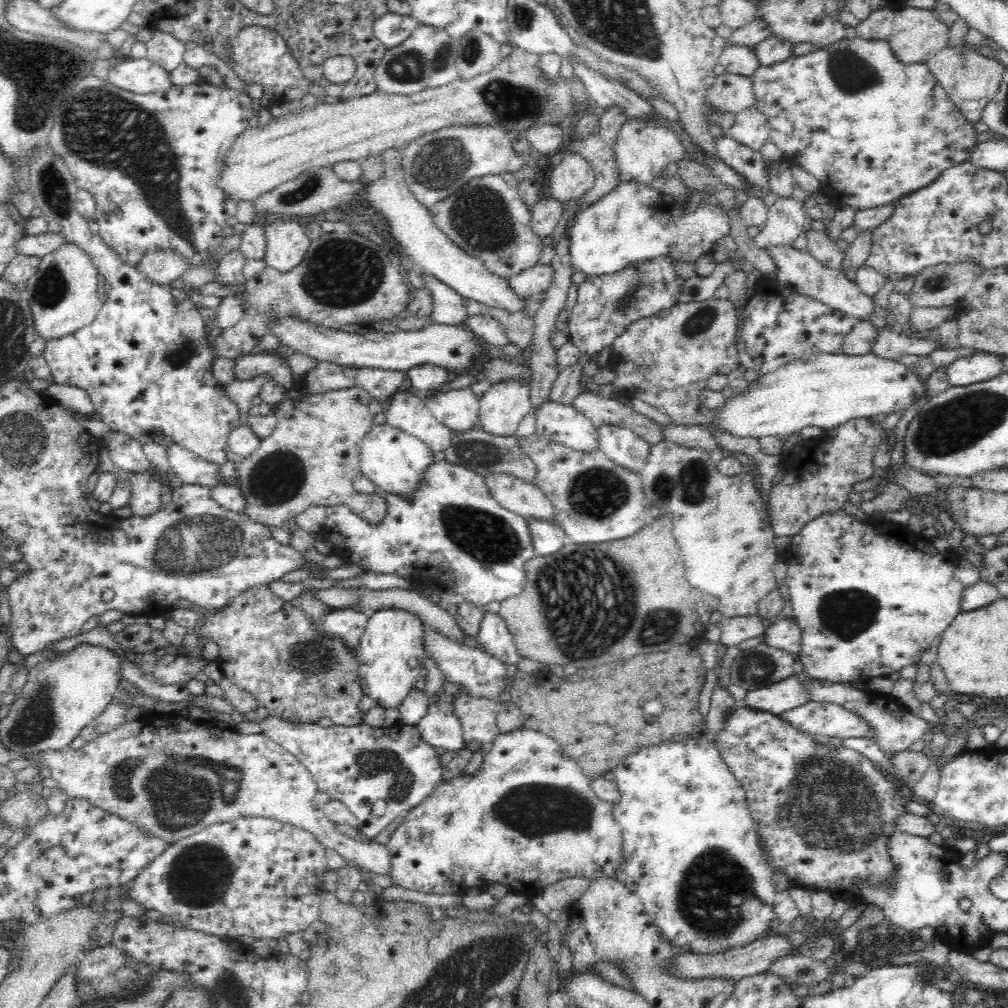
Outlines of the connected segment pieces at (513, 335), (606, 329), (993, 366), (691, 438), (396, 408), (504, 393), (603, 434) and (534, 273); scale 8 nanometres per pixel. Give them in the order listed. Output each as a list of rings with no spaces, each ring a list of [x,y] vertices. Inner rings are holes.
[[[470,300],[467,306],[467,314],[470,317],[484,314],[498,320],[502,330],[507,334],[509,342],[514,342],[519,350],[524,350],[532,340],[533,318],[524,315],[522,311],[508,312],[507,310],[488,307]]]
[[[670,257],[634,260],[618,272],[588,278],[577,286],[576,305],[570,315],[566,334],[570,343],[578,347],[579,355],[576,364],[559,370],[549,400],[570,405],[570,400],[584,391],[580,382],[582,368],[591,362],[593,355],[611,346],[613,340],[633,322],[668,310],[678,303],[685,279],[676,273],[674,266],[675,261]]]
[[[977,353],[954,360],[945,368],[949,387],[964,387],[996,378],[1002,373],[1000,356]]]
[[[662,425],[662,441],[673,442],[686,448],[703,448],[710,452],[718,444],[708,428],[700,425]]]
[[[393,394],[381,419],[394,428],[420,439],[433,452],[442,452],[452,438],[452,430],[435,419],[422,395]]]
[[[521,378],[502,380],[492,384],[490,389],[479,398],[479,423],[480,428],[494,436],[514,436],[518,424],[533,410],[530,398],[530,382]]]
[[[613,424],[596,427],[598,448],[612,462],[638,473],[644,466],[651,444],[633,429]]]
[[[534,265],[521,273],[508,276],[508,287],[512,288],[512,293],[522,301],[530,299],[532,294],[544,292],[550,282],[552,282],[554,271],[549,265]]]

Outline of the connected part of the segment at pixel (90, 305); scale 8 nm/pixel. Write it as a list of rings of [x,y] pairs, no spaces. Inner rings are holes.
[[[65,243],[40,259],[36,274],[27,280],[21,293],[29,302],[35,320],[35,331],[43,340],[60,338],[90,324],[103,307],[98,295],[99,270],[88,253],[73,243]]]

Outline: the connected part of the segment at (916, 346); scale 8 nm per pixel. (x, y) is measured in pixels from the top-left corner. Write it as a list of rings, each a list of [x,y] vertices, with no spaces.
[[[887,326],[876,328],[876,338],[872,342],[870,353],[884,360],[900,361],[906,354],[926,356],[936,349],[938,342],[920,339],[919,336],[908,337],[892,332]]]

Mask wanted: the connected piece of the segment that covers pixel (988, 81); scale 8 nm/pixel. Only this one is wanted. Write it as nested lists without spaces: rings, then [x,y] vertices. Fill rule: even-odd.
[[[960,44],[954,48],[948,46],[940,49],[928,62],[927,67],[940,86],[946,91],[949,100],[970,123],[981,120],[981,113],[992,96],[998,92],[1004,66],[993,59],[980,55],[977,51],[969,50]]]

